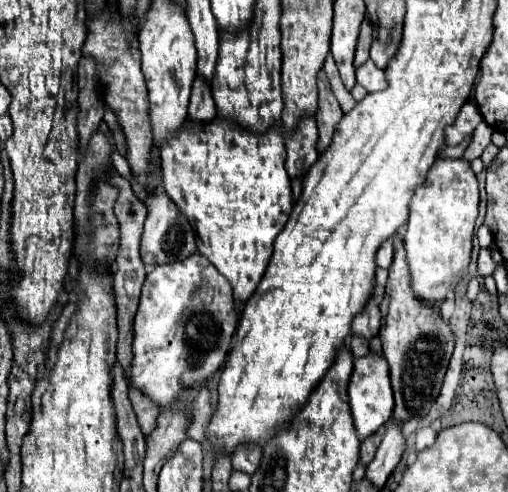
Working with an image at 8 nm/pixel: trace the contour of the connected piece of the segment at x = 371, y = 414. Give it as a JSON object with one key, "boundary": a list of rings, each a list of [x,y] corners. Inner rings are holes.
{"boundary":[[[368,353],[366,357],[360,357],[354,361],[354,371],[352,371],[350,385],[348,385],[348,399],[350,399],[354,429],[356,429],[360,441],[374,435],[392,417],[394,397],[392,397],[392,389],[390,389],[388,363],[384,361],[384,357]]]}

